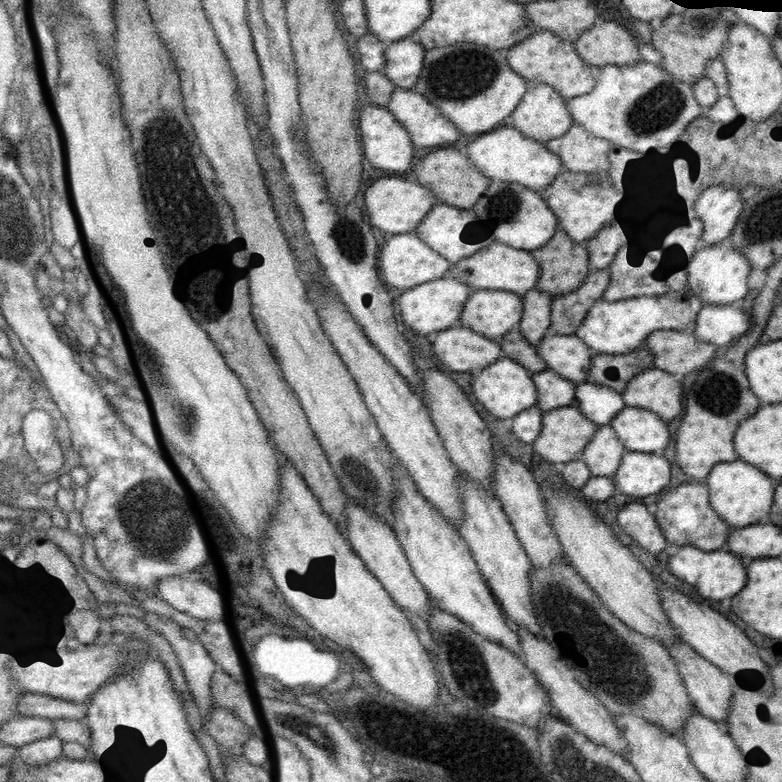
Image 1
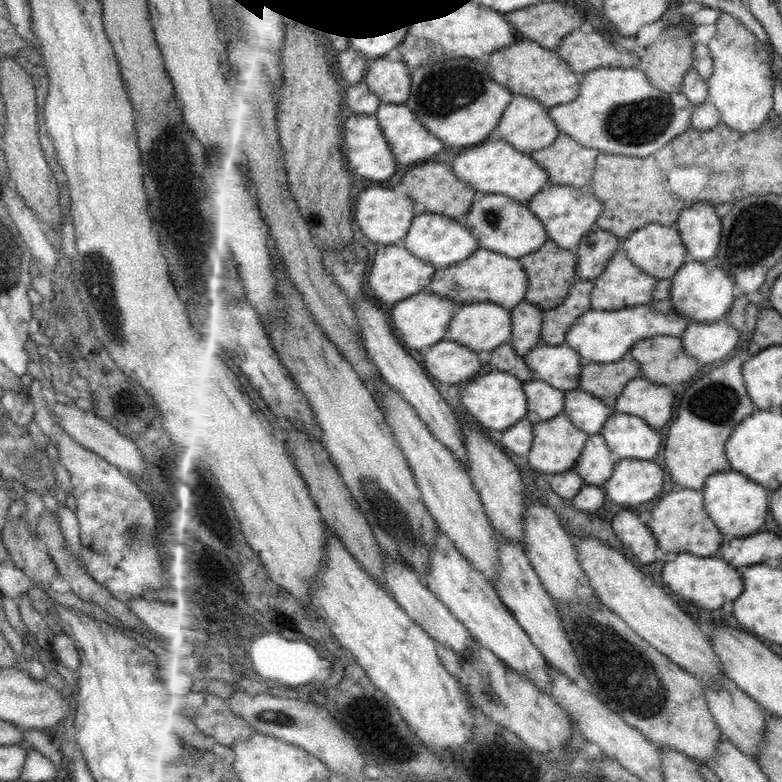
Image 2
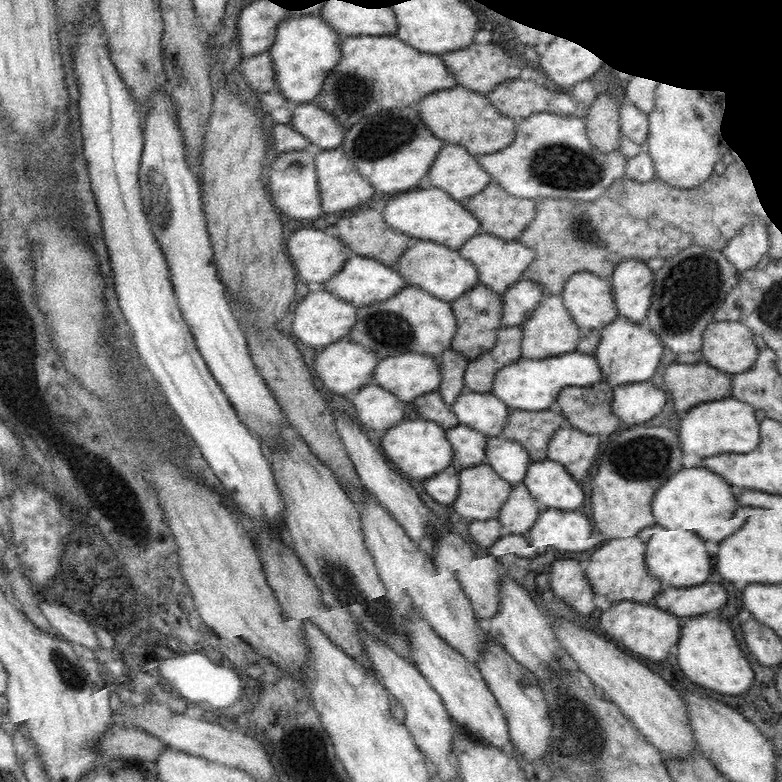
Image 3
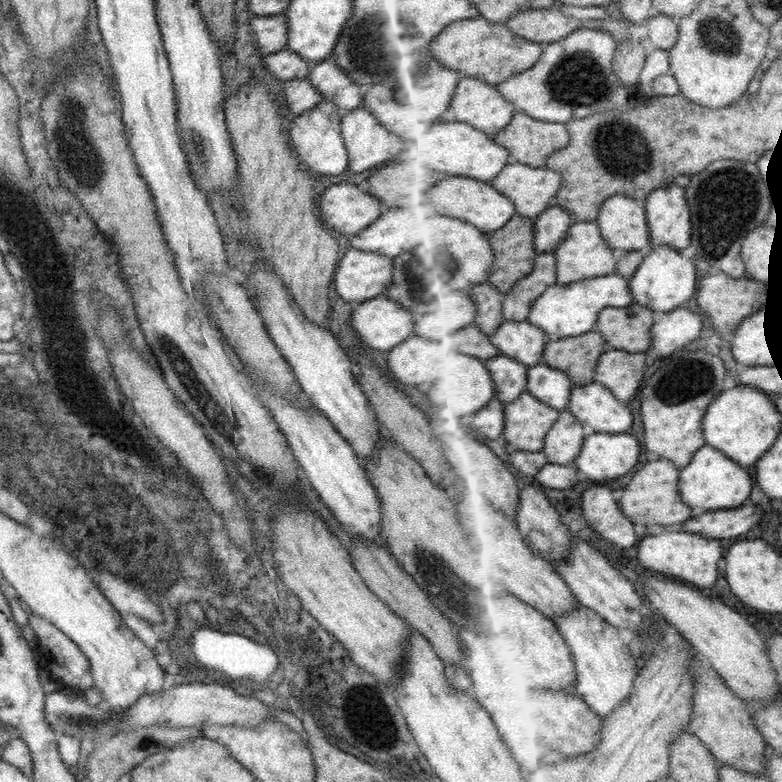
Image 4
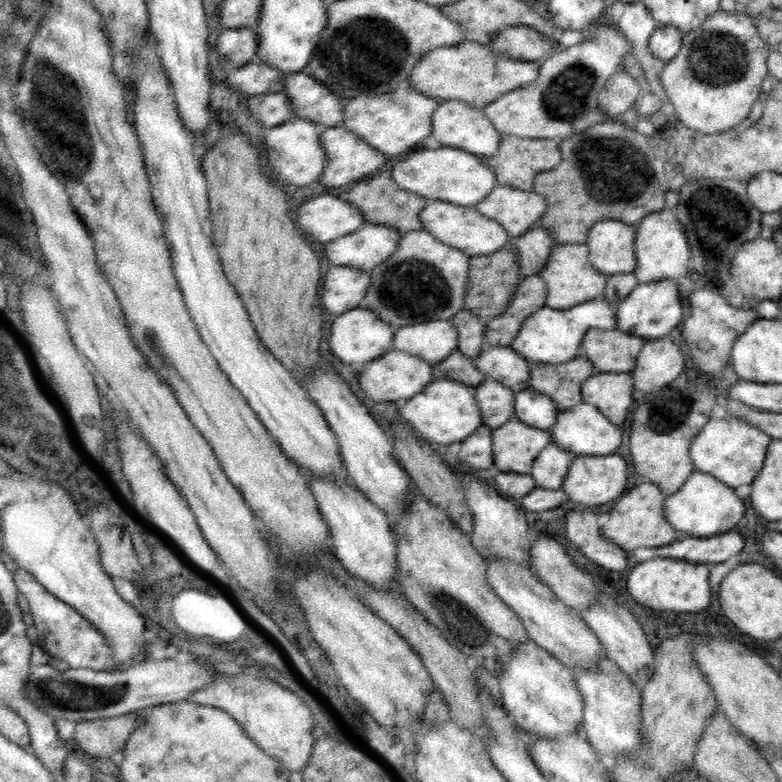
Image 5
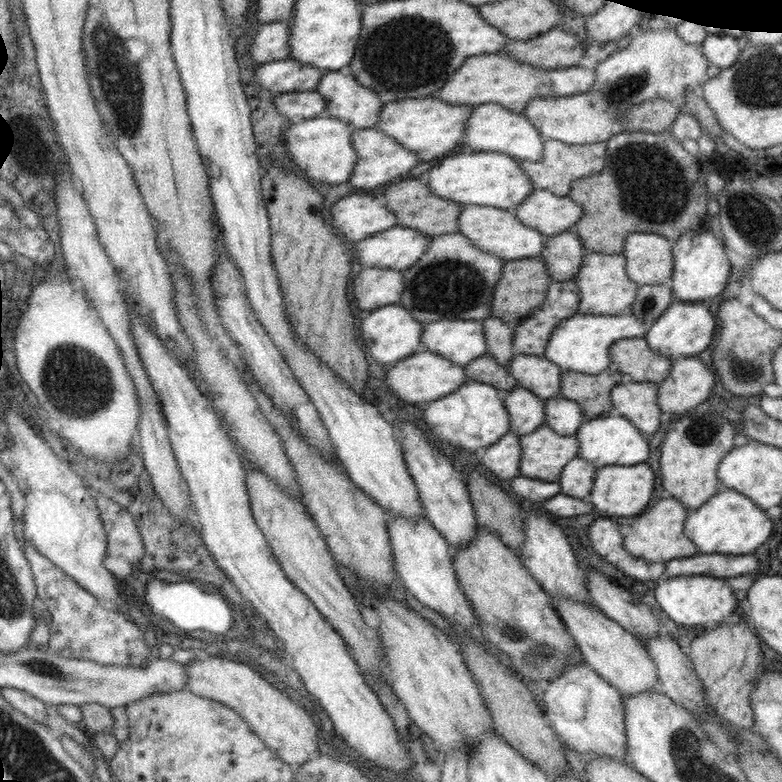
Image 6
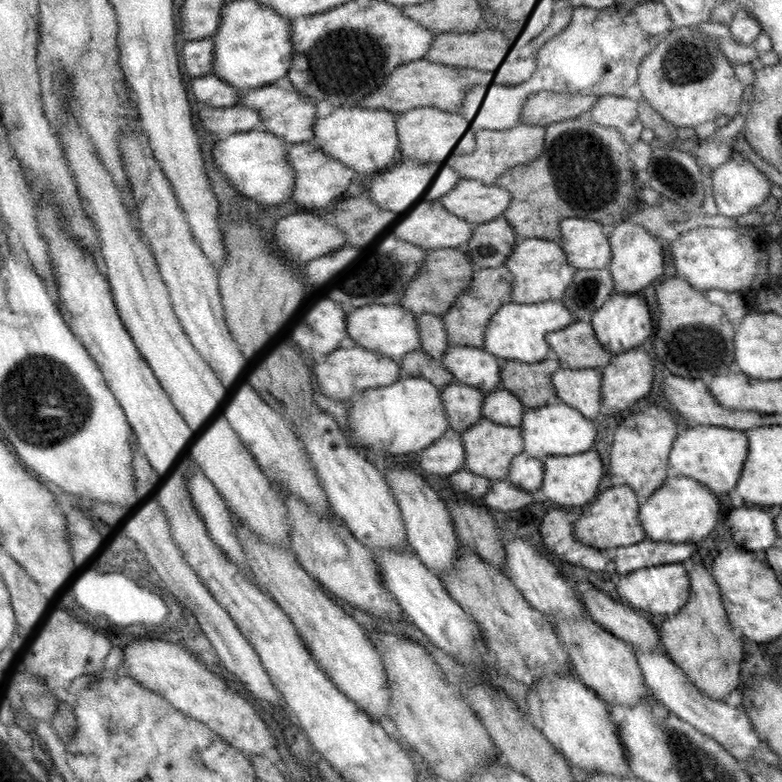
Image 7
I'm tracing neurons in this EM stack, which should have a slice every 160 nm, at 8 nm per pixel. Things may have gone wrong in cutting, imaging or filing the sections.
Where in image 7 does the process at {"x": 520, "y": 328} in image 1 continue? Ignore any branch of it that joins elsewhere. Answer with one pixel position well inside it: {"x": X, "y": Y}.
{"x": 433, "y": 339}

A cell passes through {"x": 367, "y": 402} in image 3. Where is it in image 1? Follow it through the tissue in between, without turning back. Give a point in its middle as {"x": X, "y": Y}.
{"x": 461, "y": 349}

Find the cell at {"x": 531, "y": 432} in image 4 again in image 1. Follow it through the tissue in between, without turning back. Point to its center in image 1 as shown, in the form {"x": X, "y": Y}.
{"x": 564, "y": 432}

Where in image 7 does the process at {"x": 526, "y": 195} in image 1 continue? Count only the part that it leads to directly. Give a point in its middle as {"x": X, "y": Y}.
{"x": 423, "y": 223}

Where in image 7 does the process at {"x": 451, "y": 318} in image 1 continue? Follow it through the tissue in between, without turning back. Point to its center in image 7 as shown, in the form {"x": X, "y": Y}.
{"x": 316, "y": 324}

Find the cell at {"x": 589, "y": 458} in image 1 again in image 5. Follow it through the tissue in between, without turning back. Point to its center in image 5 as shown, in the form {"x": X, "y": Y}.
{"x": 549, "y": 469}

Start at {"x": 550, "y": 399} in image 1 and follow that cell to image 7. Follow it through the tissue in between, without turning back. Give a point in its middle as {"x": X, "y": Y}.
{"x": 461, "y": 404}

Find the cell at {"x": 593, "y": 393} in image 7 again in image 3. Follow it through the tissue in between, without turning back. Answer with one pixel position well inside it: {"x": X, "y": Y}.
{"x": 576, "y": 450}

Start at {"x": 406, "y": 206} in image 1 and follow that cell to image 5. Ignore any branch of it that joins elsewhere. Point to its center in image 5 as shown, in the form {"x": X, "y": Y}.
{"x": 325, "y": 219}

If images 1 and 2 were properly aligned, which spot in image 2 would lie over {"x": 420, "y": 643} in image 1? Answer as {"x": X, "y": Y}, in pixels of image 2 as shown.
{"x": 430, "y": 651}

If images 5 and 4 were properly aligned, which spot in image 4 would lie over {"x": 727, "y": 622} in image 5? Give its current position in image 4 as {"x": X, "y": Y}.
{"x": 729, "y": 600}

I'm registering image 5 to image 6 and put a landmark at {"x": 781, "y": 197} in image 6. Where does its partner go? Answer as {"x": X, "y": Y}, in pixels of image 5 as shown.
{"x": 730, "y": 180}

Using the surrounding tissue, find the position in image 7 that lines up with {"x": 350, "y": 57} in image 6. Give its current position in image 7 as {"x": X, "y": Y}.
{"x": 300, "y": 64}

